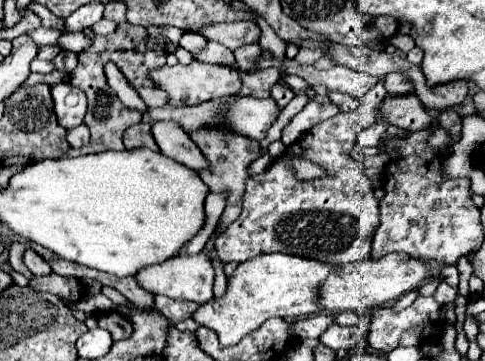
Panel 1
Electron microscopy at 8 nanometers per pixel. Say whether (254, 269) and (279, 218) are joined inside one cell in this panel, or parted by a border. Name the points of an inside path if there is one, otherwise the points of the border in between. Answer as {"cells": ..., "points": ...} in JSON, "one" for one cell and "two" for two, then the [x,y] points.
{"cells":"two","points":[[239,264],[258,258],[260,255],[275,252],[287,253],[288,255],[306,259],[315,259],[315,262],[326,263]]}

